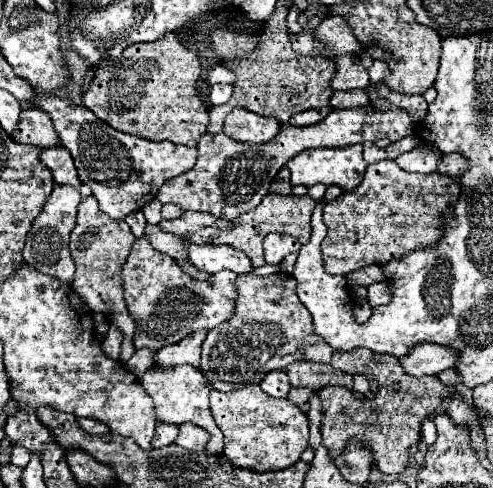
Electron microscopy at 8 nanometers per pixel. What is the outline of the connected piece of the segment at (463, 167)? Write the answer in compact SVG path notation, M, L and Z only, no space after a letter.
M453 153L453 155L443 155L437 171L443 175L451 175L451 177L461 177L465 171L469 169L469 161L467 157L463 157L461 153Z

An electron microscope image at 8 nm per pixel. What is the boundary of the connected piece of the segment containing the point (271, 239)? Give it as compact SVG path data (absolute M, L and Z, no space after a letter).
M271 233L263 239L263 247L265 247L265 261L267 263L281 263L283 257L287 257L289 253L299 251L299 243L291 237L291 235L279 235L279 233Z

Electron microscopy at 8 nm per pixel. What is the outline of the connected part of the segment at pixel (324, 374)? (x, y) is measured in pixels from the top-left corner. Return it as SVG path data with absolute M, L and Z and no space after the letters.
M295 361L295 365L287 365L283 371L289 375L291 387L309 387L313 391L319 391L325 385L353 387L353 375L337 371L329 363L319 365L317 361Z

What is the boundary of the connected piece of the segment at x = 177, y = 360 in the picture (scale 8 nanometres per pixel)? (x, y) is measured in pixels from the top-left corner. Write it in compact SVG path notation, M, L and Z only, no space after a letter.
M199 331L193 333L191 337L185 337L183 341L163 347L155 353L155 363L163 365L163 367L175 367L175 365L195 365L199 367L199 359L201 359L201 343L205 339L207 331Z

